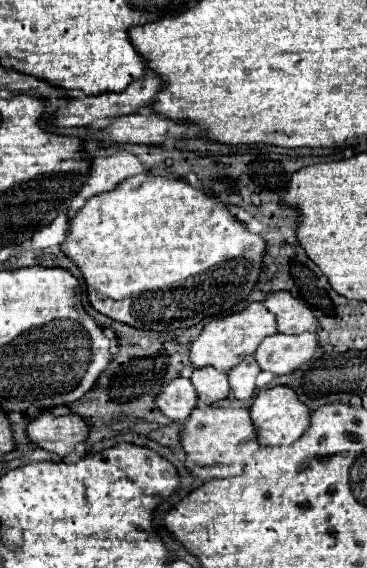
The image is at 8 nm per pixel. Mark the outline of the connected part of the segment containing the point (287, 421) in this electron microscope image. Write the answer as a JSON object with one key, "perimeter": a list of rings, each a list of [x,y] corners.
{"perimeter":[[[273,386],[267,390],[261,390],[251,406],[251,418],[257,424],[259,442],[263,446],[279,446],[279,444],[293,444],[297,438],[309,430],[309,416],[311,410],[307,404],[299,402],[297,392],[291,386]]]}

